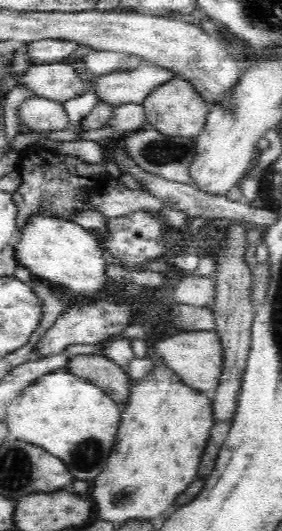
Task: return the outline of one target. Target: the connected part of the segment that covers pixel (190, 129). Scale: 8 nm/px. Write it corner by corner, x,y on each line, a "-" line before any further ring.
174,76
172,80
153,88
141,103
146,111
145,126
159,129
166,135
184,136
190,139
202,132
209,112
209,105
201,98
193,85
180,76

